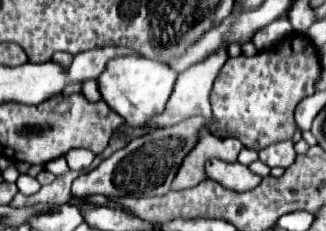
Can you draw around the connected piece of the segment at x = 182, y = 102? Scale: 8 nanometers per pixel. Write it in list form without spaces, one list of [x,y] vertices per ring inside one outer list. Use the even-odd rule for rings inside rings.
[[[226,47],[210,55],[210,59],[204,59],[202,63],[188,67],[178,75],[178,81],[174,85],[172,97],[166,105],[164,115],[158,115],[150,127],[166,127],[176,125],[188,117],[200,115],[206,119],[206,123],[212,125],[212,109],[208,105],[210,87],[222,69],[222,63],[228,59]]]

